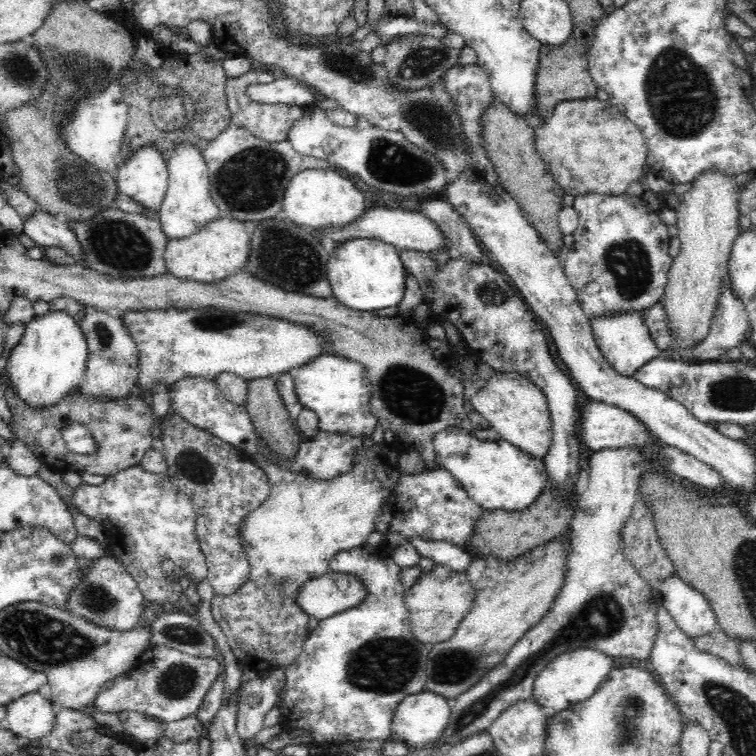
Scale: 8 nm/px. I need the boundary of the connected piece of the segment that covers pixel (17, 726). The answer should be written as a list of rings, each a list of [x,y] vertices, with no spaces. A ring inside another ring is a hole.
[[[40,692],[24,695],[6,705],[4,725],[16,736],[39,743],[52,732],[52,726],[56,726],[57,706]]]

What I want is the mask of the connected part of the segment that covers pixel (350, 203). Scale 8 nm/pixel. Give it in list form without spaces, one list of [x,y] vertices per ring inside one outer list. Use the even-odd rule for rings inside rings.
[[[332,169],[324,170],[303,170],[295,174],[288,183],[286,192],[283,198],[283,210],[296,222],[302,226],[310,226],[310,228],[328,228],[334,229],[351,225],[363,216],[366,210],[366,202],[364,201],[364,194],[352,180],[345,174],[339,174]]]

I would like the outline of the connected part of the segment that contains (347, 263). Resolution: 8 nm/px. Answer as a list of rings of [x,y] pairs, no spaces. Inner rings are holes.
[[[378,238],[349,239],[335,248],[327,262],[333,296],[354,310],[374,311],[397,306],[404,296],[406,274],[400,251]]]

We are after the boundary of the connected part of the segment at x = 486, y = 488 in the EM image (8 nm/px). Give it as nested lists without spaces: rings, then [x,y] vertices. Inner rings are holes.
[[[466,429],[441,430],[433,440],[437,468],[446,469],[468,496],[484,510],[524,510],[530,506],[548,480],[542,458],[520,450],[511,442],[492,442],[472,436]]]

